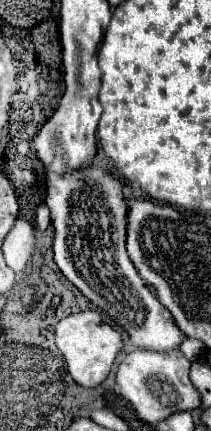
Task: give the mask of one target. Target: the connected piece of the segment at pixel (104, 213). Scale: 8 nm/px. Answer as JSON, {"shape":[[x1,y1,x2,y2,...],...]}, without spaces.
{"shape":[[98,165,68,171,48,183,46,205,50,207,56,233,54,263,62,275,128,331,134,345,152,351,178,349,184,335,172,321,168,309,164,309,156,295,144,285,126,251,128,203,124,181]]}

